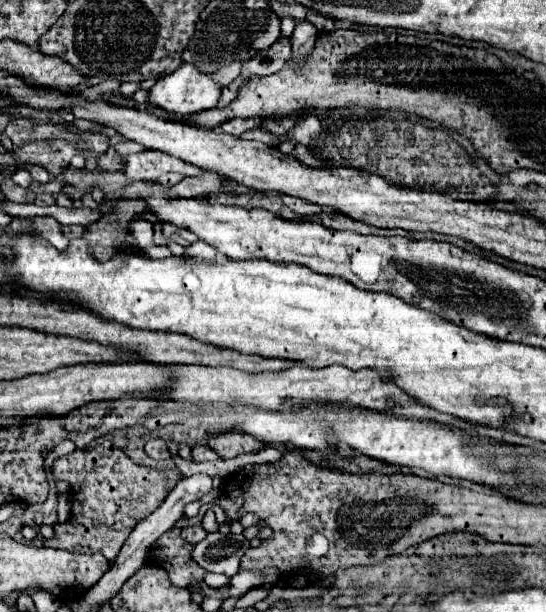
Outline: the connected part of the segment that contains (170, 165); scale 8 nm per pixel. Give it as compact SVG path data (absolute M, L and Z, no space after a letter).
M145 150L141 154L127 156L129 176L137 176L137 180L155 180L165 172L179 172L183 176L197 176L202 170L192 164L185 163L175 156L157 150Z

